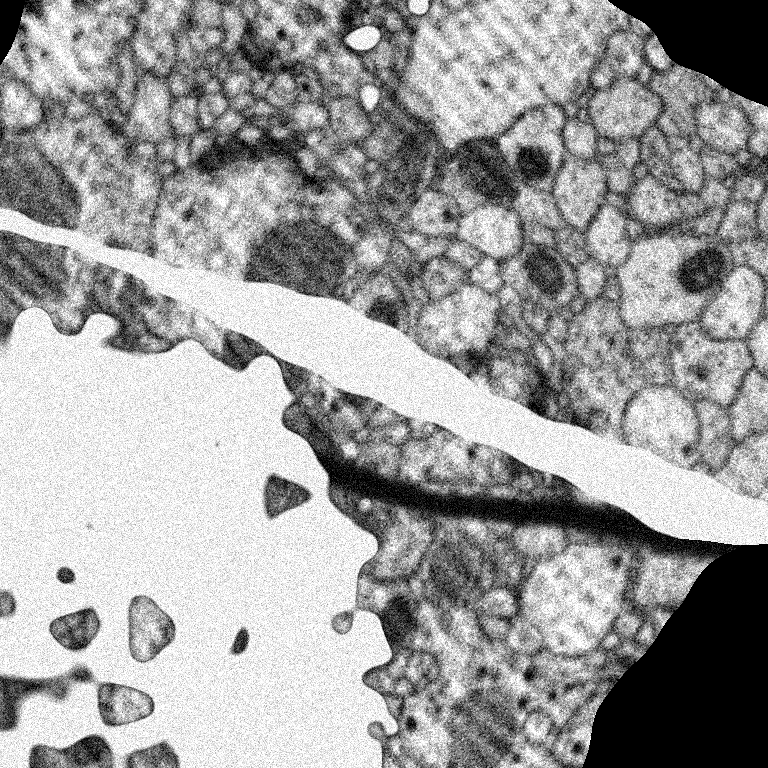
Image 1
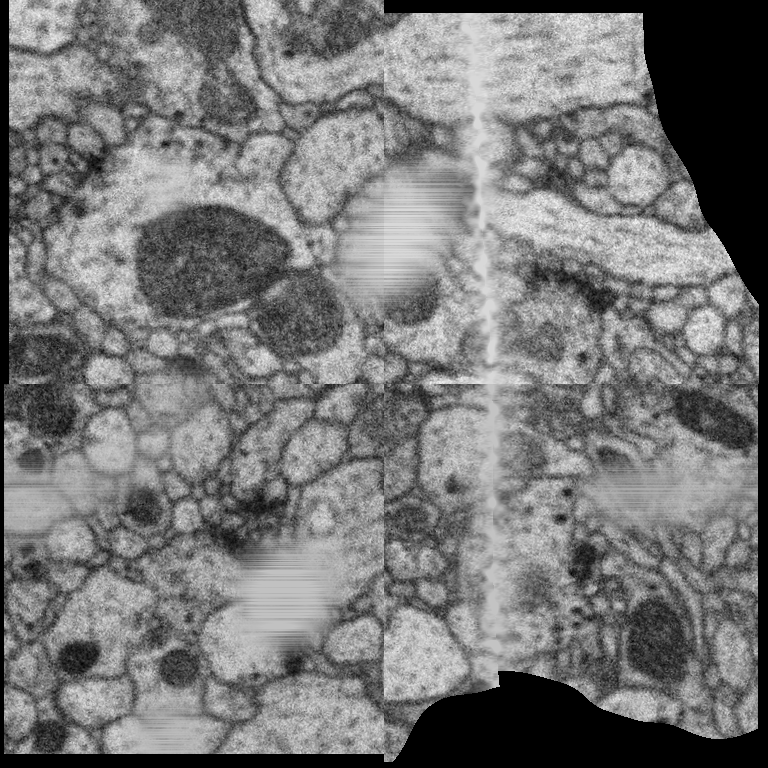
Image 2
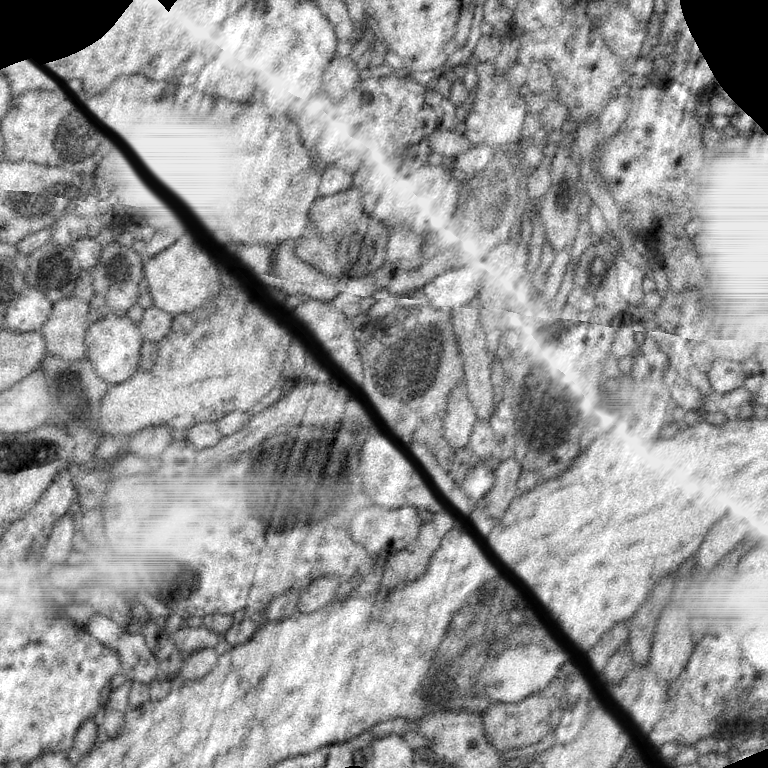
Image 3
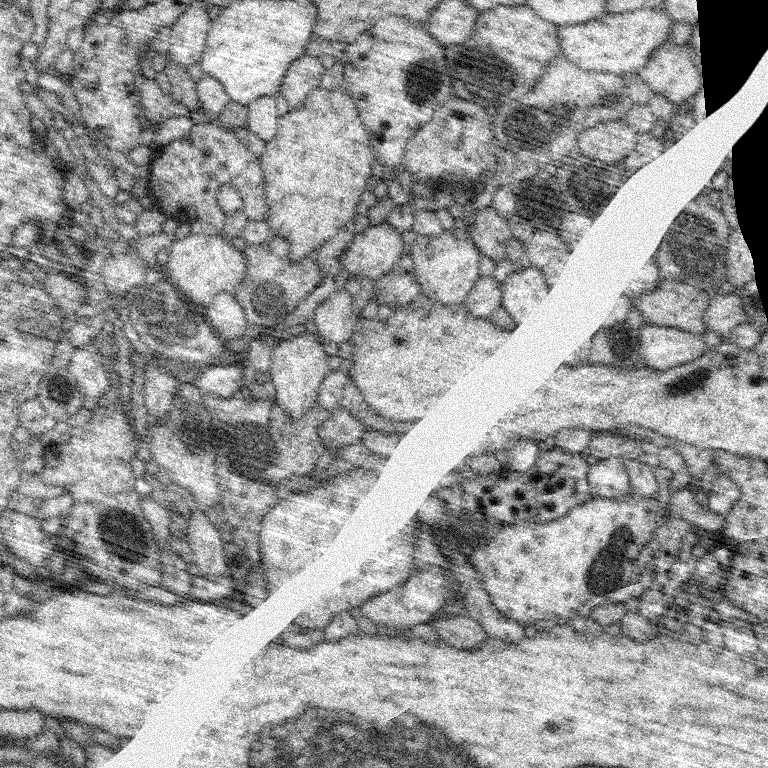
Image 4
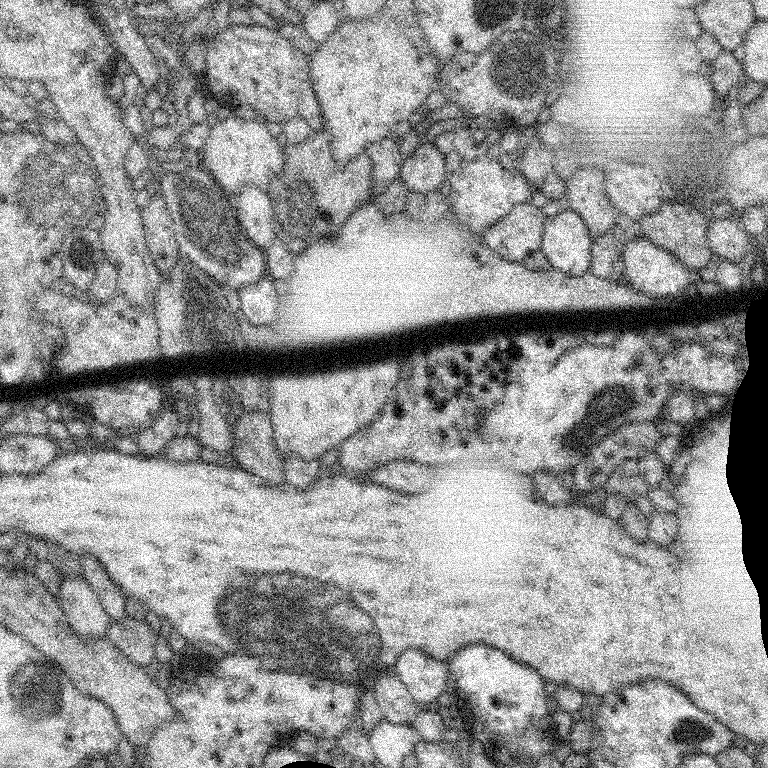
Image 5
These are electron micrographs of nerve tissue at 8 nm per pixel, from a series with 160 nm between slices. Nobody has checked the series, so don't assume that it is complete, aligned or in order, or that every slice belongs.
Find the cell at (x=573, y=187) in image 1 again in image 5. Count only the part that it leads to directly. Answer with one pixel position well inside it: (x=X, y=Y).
(x=684, y=230)

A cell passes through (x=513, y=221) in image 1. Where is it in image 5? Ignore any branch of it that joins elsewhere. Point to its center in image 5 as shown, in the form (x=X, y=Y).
(x=567, y=243)

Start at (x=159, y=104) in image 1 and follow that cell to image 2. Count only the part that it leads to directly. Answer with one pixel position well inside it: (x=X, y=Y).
(x=107, y=121)

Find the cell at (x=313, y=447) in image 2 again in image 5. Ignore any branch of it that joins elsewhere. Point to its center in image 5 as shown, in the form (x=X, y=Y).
(x=428, y=169)

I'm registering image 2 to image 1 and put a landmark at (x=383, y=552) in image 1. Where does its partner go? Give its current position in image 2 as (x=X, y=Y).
(x=412, y=450)

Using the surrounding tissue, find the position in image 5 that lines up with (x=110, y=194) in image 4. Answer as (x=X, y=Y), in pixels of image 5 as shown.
(x=145, y=73)

